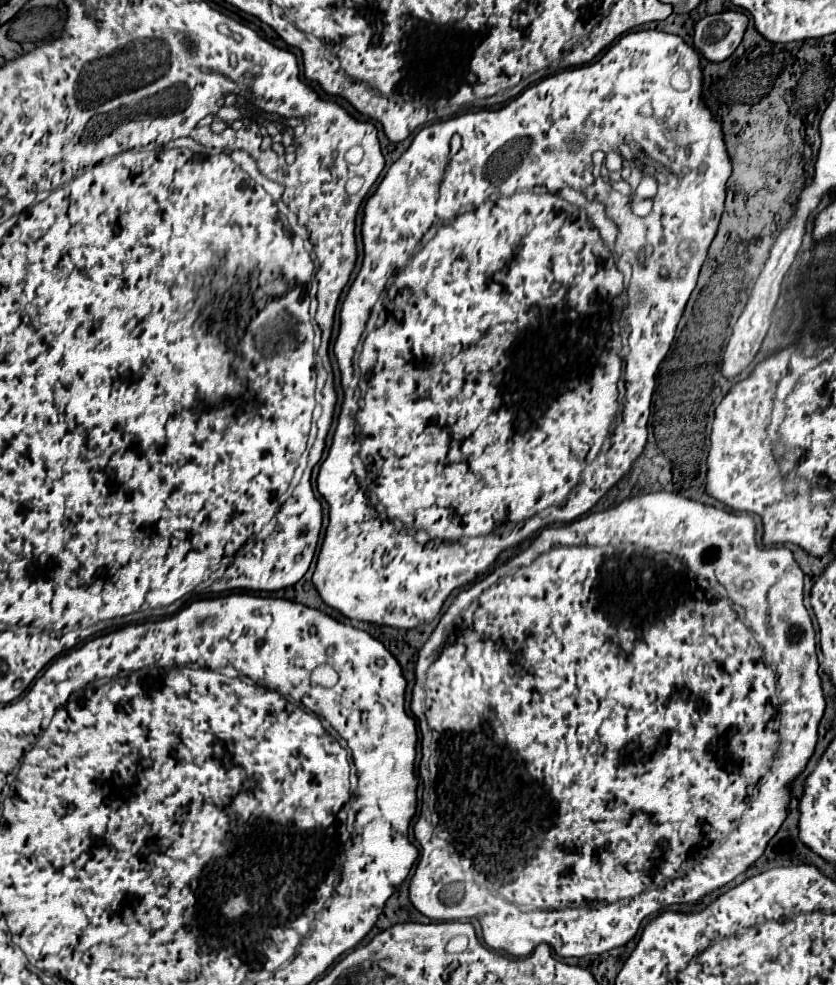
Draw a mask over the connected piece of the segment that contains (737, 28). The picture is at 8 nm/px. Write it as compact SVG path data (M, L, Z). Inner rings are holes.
M725 10L713 16L705 16L695 24L693 44L703 58L711 62L723 62L739 46L745 28L747 16L741 12Z

